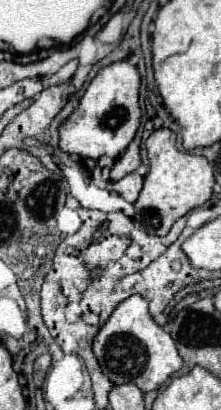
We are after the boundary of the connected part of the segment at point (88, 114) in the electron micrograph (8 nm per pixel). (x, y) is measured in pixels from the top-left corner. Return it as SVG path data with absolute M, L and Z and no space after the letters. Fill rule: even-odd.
M128 61L112 63L98 71L90 87L80 99L80 105L60 127L60 149L82 159L100 159L104 155L116 159L134 139L140 127L140 75Z

